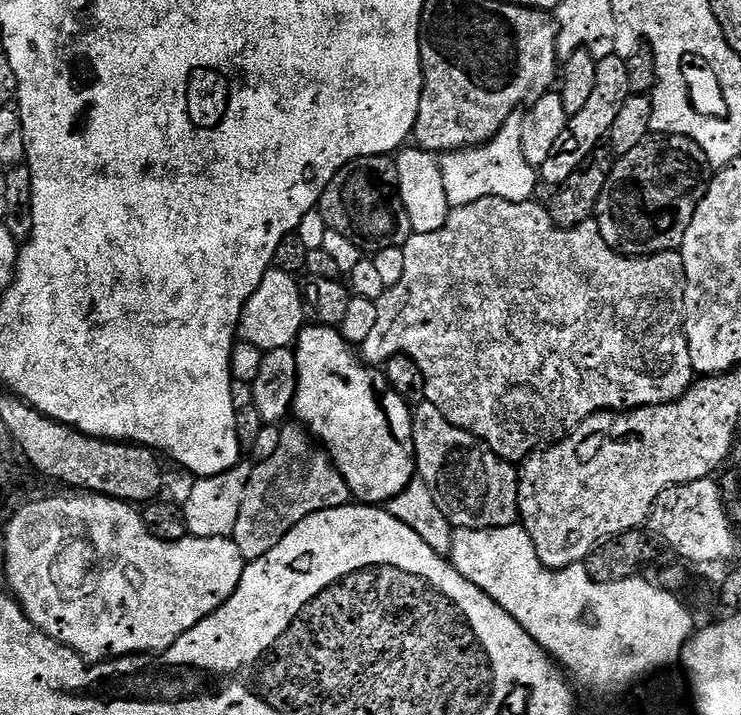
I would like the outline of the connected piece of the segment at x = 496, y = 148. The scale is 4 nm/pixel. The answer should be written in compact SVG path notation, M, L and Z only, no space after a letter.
M514 115L487 144L481 144L479 148L462 148L459 152L449 152L439 157L442 186L445 187L446 198L452 208L461 208L491 196L521 204L537 195L537 169L529 166L520 149L521 123L521 117Z

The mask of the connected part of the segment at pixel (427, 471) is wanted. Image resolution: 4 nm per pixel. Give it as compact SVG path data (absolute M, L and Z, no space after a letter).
M427 402L415 405L412 414L412 454L416 457L418 479L429 488L438 510L445 515L453 529L461 528L505 528L517 523L520 510L520 481L515 463L495 456L475 436L451 424L438 410L438 406Z

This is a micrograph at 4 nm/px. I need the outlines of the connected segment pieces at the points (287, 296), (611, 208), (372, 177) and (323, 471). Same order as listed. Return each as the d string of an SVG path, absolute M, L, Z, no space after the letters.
M270 268L259 282L258 290L251 296L250 301L244 304L243 312L237 320L237 335L243 343L248 343L261 351L272 351L291 347L300 331L305 327L306 305L304 303L301 285L297 284L296 278L289 272L280 271L277 268Z
M656 134L619 157L613 163L612 173L608 175L594 217L605 242L615 252L626 256L653 256L659 252L677 251L686 238L686 230L694 218L694 210L704 197L705 165L701 156L699 146L690 138Z
M371 159L353 160L338 174L332 176L318 201L318 210L329 229L348 236L361 250L375 254L381 248L402 246L413 235L413 230L404 212L403 202L397 192L397 182L391 167L372 164Z
M299 423L287 424L280 429L278 450L266 462L253 467L250 482L246 482L246 494L242 494L238 522L234 522L230 538L248 562L274 550L274 546L278 546L298 522L310 518L310 514L341 508L350 500L346 482L327 451L317 447L313 437Z

